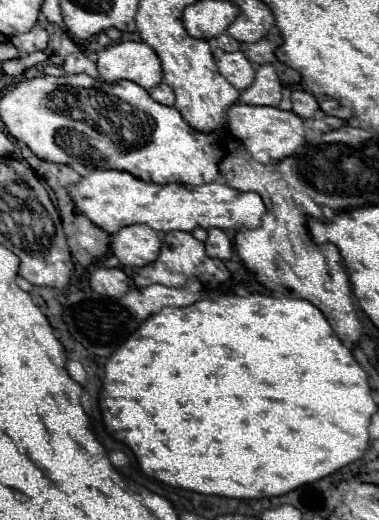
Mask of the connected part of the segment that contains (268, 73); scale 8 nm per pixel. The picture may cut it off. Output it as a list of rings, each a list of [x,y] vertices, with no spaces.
[[[262,64],[256,70],[256,80],[252,86],[242,90],[240,102],[244,98],[246,104],[258,104],[258,106],[278,106],[282,98],[282,84],[278,78],[278,72],[272,64]]]

